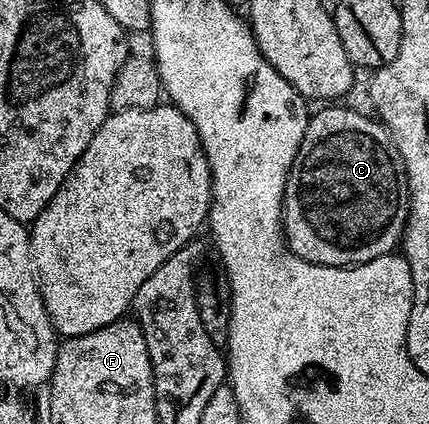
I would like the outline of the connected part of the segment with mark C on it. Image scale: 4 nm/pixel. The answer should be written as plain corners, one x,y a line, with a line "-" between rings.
325,105
322,111
314,110
309,117
307,133
303,133
303,141
299,145
299,153
291,165
291,173
287,177
285,186
285,209
283,212
283,226
285,239
289,248
303,261
316,263
319,267
355,267
359,263
370,263
375,257
383,257
398,250
405,233
405,223
409,220
409,182
403,175
403,164
397,158
397,151
393,148
393,139
389,130
373,115
355,113
344,105

